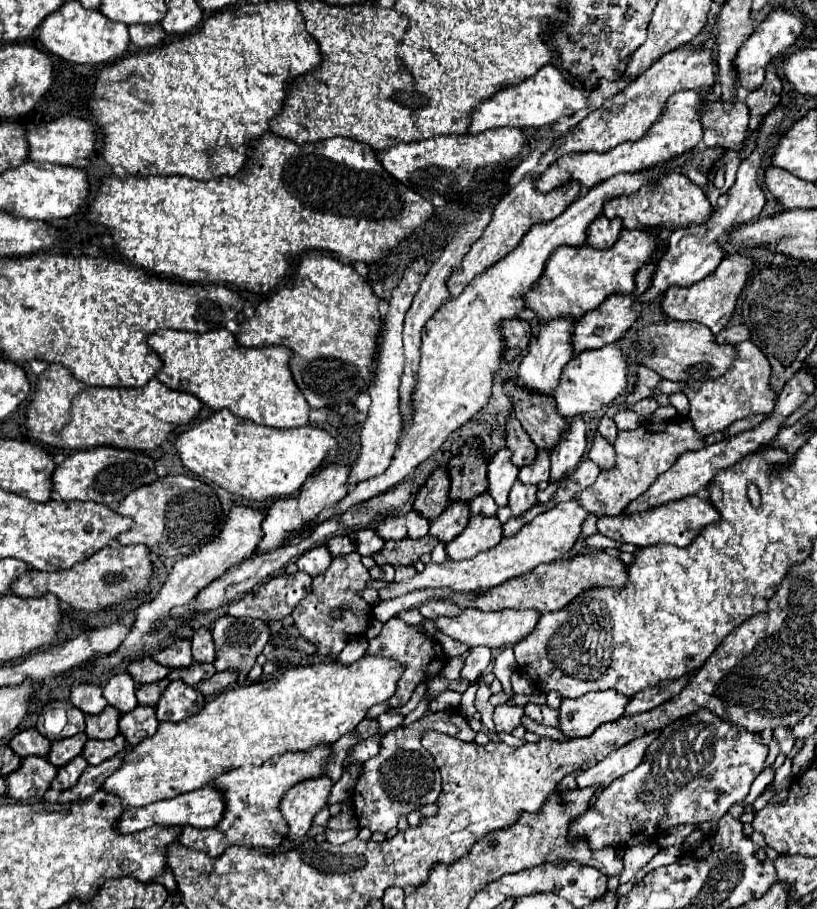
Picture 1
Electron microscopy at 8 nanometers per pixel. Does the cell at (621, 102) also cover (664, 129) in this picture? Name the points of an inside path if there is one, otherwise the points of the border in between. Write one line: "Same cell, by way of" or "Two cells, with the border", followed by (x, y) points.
Two cells, with the border (617, 146), (620, 143), (641, 139), (646, 134), (646, 131), (649, 131), (650, 125), (661, 118), (669, 98), (678, 91)

